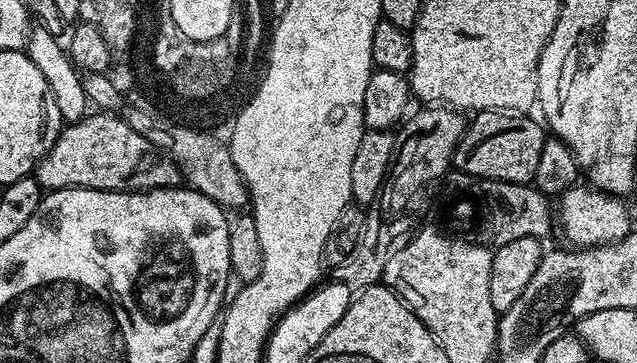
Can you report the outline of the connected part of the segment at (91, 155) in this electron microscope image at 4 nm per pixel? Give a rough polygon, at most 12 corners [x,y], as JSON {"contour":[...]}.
{"contour":[[116,113],[70,122],[42,191],[161,190],[182,170]]}

